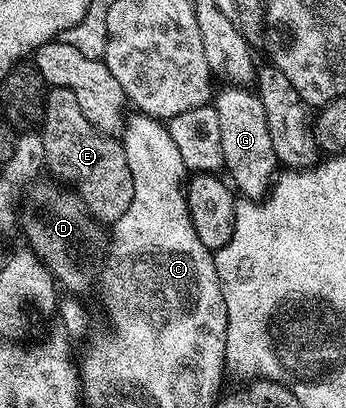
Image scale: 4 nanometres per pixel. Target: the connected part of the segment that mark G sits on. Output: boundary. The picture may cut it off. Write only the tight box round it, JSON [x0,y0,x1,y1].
[214,85,278,201]

